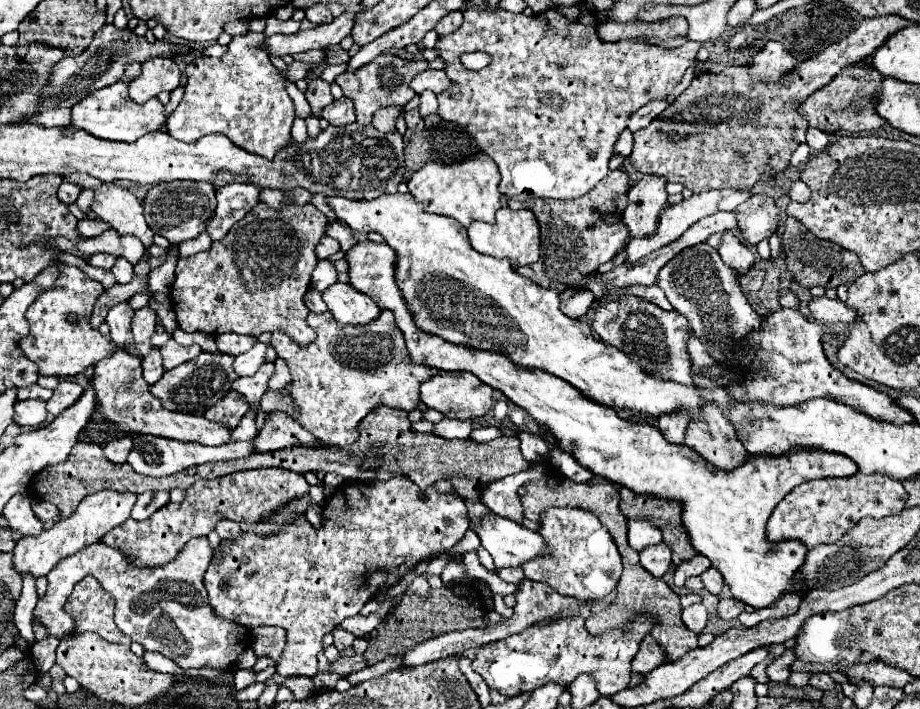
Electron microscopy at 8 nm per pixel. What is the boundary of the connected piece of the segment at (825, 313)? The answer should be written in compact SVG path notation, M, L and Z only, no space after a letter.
M820 297L820 299L812 299L808 303L810 311L812 311L812 317L820 323L844 323L844 325L850 325L854 321L858 321L860 313L850 309L846 303L842 303L840 299L826 299L826 297Z

